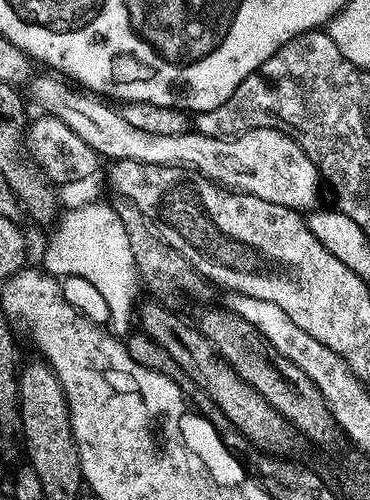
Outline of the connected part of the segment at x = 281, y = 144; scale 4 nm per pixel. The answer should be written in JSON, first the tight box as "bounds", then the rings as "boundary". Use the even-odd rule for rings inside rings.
{"bounds":[27,74,322,212],"boundary":[[[44,74],[48,75],[38,76],[29,85],[27,94],[30,99],[32,94],[41,112],[70,125],[70,129],[74,129],[74,133],[78,133],[78,137],[82,137],[82,141],[86,141],[86,145],[90,145],[90,149],[94,149],[105,160],[126,159],[150,165],[190,167],[222,187],[262,197],[262,201],[274,201],[274,205],[290,207],[298,212],[303,212],[304,207],[312,209],[317,206],[315,203],[320,199],[322,188],[318,169],[310,157],[306,157],[303,149],[282,131],[254,129],[222,139],[201,135],[195,129],[174,137],[145,133],[143,129],[130,125],[124,114],[117,108],[115,111],[112,108],[115,106],[109,105],[103,98],[85,93],[55,74]]]}

